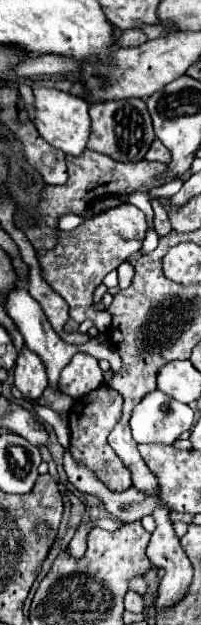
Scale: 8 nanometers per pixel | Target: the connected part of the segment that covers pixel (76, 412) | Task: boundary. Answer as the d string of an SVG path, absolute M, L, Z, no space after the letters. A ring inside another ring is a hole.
M106 385L94 389L84 399L78 399L68 411L72 457L76 459L76 463L90 467L110 491L126 491L132 485L128 467L118 459L118 455L114 453L114 449L110 449L106 441L110 429L118 423L120 413L122 413L122 397L114 389L108 389Z

